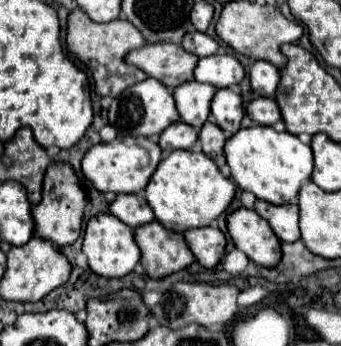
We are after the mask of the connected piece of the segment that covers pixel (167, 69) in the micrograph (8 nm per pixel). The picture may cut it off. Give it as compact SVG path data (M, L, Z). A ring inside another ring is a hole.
M143 45L127 53L125 63L139 67L149 77L175 89L183 81L193 81L193 69L199 57L181 49L181 45Z

